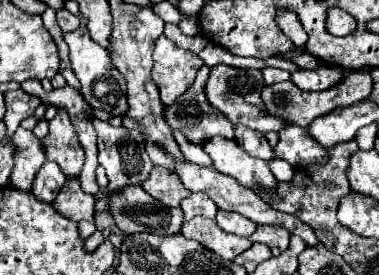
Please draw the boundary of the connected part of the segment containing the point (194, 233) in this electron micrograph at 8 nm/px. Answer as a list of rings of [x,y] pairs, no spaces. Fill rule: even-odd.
[[[194,217],[190,221],[184,221],[182,233],[188,239],[200,241],[210,251],[214,251],[224,259],[234,259],[238,253],[252,247],[250,239],[228,235],[224,233],[224,229],[220,229],[220,225],[214,219],[206,219],[206,217]]]

